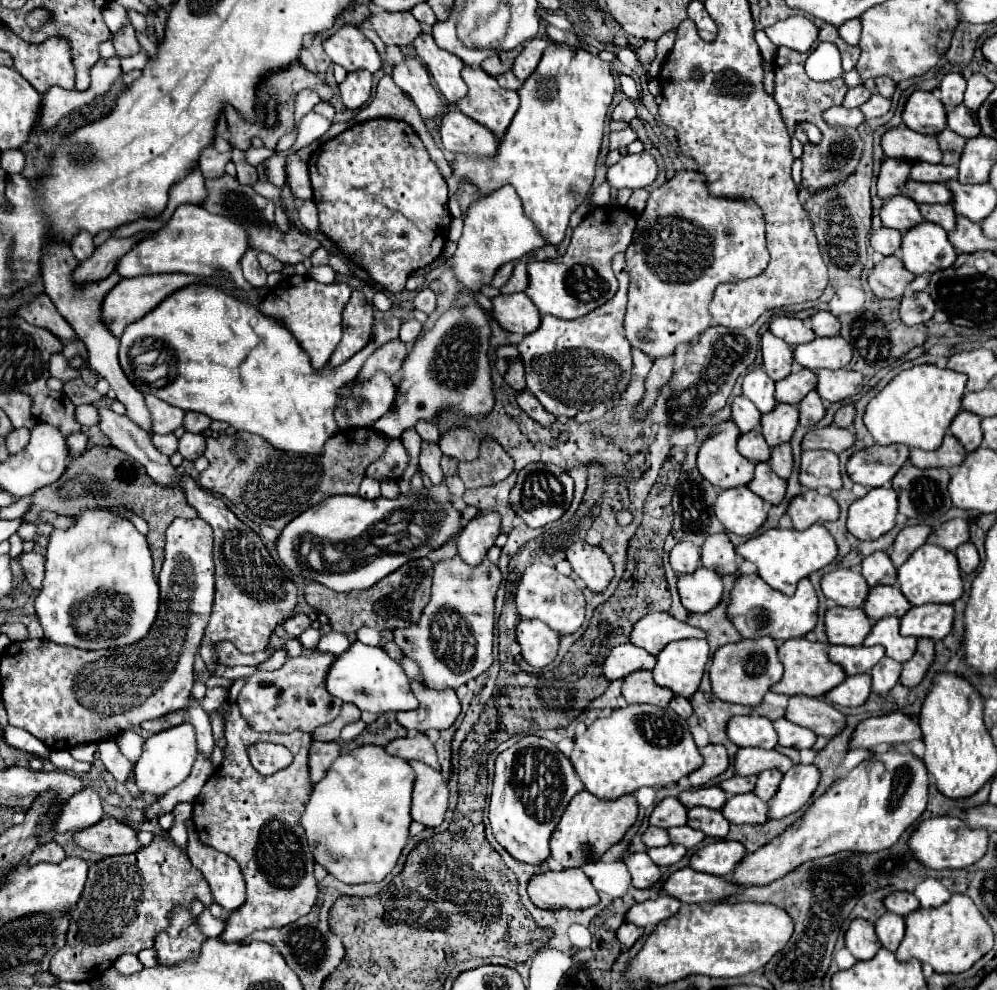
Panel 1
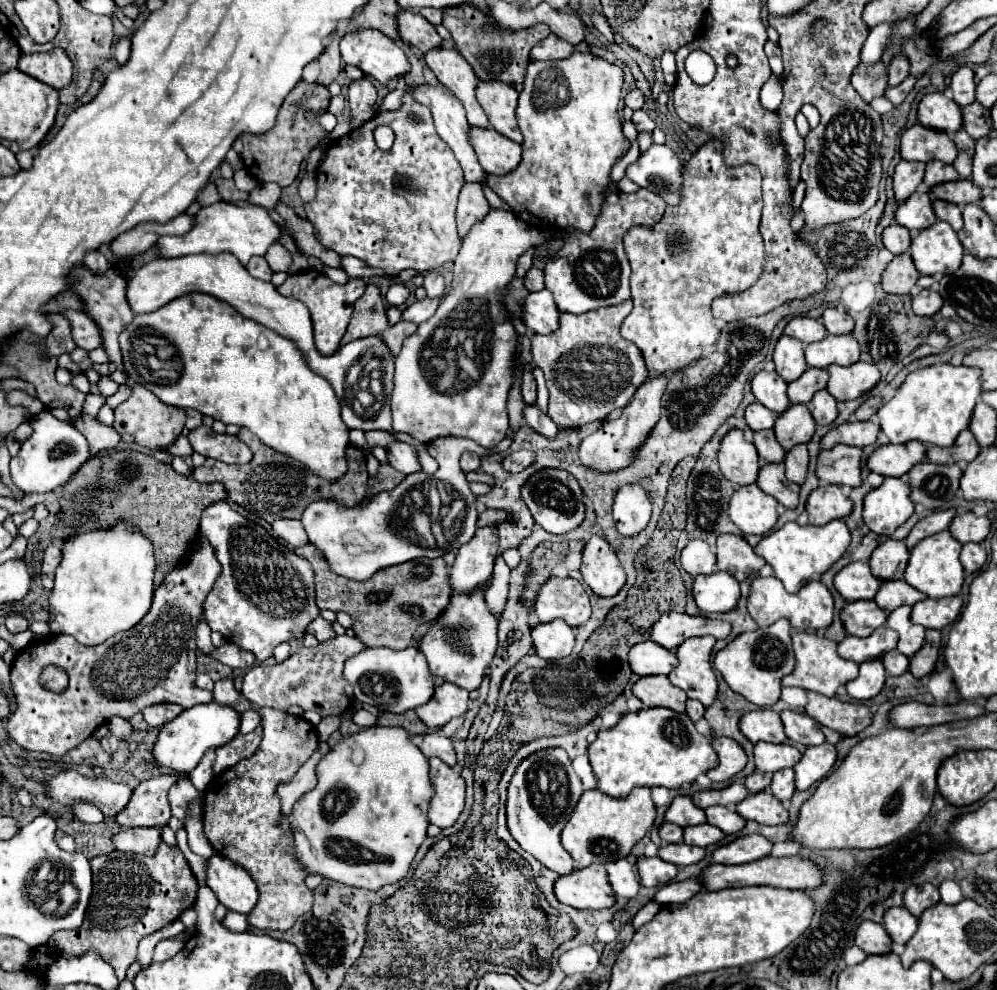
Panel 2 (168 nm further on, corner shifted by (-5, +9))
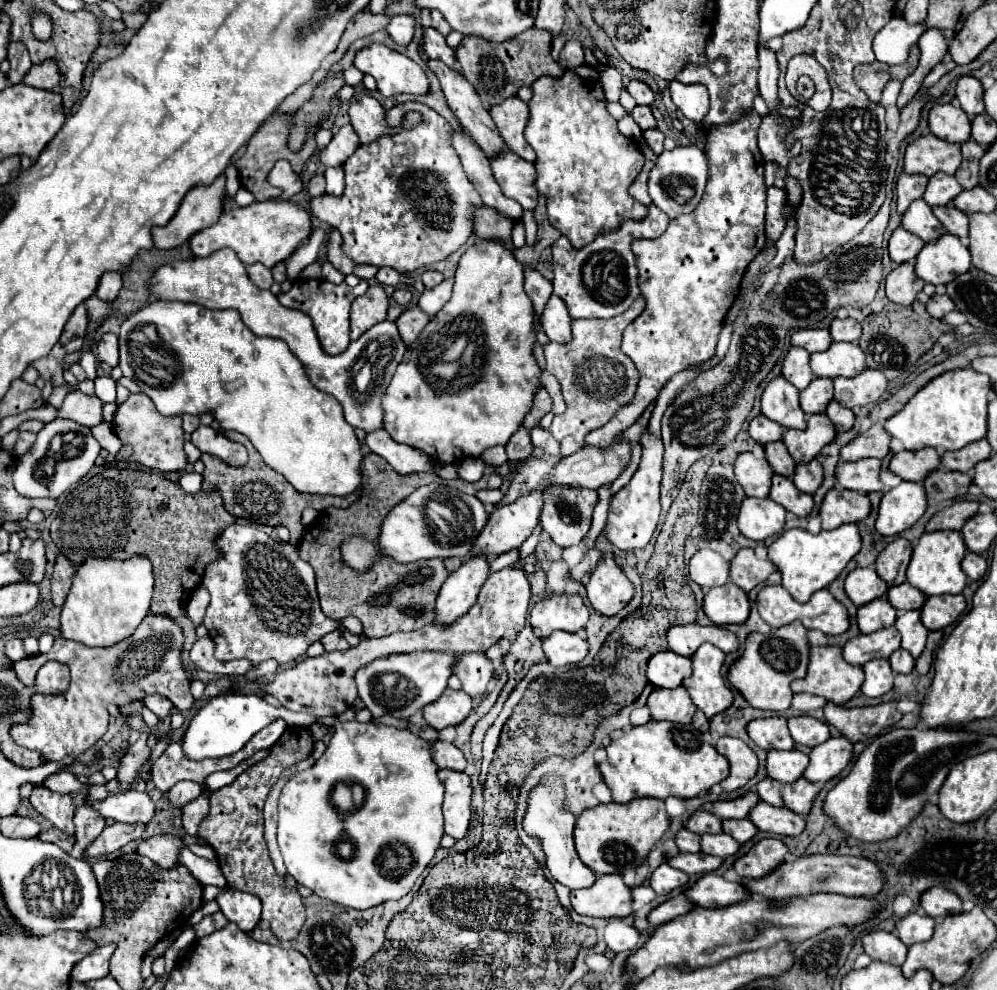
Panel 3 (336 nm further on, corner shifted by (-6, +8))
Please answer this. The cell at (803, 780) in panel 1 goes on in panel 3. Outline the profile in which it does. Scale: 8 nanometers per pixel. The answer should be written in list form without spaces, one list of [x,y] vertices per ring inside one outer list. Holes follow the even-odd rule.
[[[831,737],[825,743],[811,749],[809,765],[803,777],[811,783],[823,785],[825,781],[837,777],[851,761],[853,745],[845,737]]]

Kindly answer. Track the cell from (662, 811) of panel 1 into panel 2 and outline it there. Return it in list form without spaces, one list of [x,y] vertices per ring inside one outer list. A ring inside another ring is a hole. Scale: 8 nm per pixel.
[[[678,796],[678,798],[674,798],[674,802],[670,804],[670,808],[666,812],[666,822],[672,822],[672,824],[686,828],[686,826],[704,824],[706,814],[704,814],[704,810],[694,806],[690,796]]]

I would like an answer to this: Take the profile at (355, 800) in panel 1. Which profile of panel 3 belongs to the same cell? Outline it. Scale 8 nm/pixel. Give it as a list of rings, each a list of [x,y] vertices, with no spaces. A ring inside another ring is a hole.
[[[349,721],[333,723],[333,737],[317,763],[291,777],[281,793],[279,799],[279,849],[285,859],[287,873],[299,883],[309,887],[315,895],[331,899],[335,903],[341,903],[345,907],[353,909],[369,909],[373,905],[379,905],[389,899],[401,899],[409,893],[417,877],[423,873],[423,869],[433,859],[439,841],[443,837],[443,783],[437,779],[437,765],[431,759],[429,743],[421,737],[413,735],[409,729],[395,729],[385,725],[373,725],[373,723],[359,723]],[[335,783],[359,783],[365,791],[365,801],[355,813],[339,813],[335,805],[331,803],[331,791]],[[347,841],[353,845],[353,857],[347,861],[337,853],[337,843]],[[389,845],[405,845],[411,851],[413,863],[401,877],[385,877],[379,873],[379,867],[375,865],[375,859],[381,855],[381,851]]]

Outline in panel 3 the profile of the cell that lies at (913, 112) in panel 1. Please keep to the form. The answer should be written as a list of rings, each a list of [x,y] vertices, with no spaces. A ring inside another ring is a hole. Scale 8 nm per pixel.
[[[951,103],[933,105],[929,111],[929,129],[949,143],[963,143],[971,135],[971,121],[961,107]]]

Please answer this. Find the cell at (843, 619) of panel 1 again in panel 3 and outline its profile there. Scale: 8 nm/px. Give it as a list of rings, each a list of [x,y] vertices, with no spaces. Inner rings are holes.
[[[875,599],[863,607],[859,607],[857,611],[857,627],[861,633],[873,633],[879,631],[883,627],[891,627],[895,623],[897,611],[889,605],[889,601],[883,599]]]

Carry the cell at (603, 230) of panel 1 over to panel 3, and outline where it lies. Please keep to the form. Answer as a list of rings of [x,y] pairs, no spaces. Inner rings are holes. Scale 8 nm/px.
[[[651,203],[647,207],[647,217],[637,221],[625,219],[623,223],[619,223],[617,229],[601,233],[593,243],[585,245],[583,249],[575,249],[571,243],[553,247],[553,293],[565,301],[571,319],[609,319],[621,315],[627,307],[633,305],[635,297],[639,297],[639,287],[631,241],[639,237],[659,237],[661,233],[665,233],[667,221],[669,217],[657,205]]]

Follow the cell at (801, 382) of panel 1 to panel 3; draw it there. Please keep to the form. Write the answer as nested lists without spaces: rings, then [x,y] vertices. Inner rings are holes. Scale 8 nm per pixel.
[[[813,379],[809,383],[809,387],[799,393],[801,409],[807,415],[821,413],[831,399],[833,399],[833,381],[831,379]]]

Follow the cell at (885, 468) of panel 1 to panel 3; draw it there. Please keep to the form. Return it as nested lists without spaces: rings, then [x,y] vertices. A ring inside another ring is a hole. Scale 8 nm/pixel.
[[[931,447],[919,451],[899,451],[889,461],[889,471],[893,471],[905,481],[915,483],[923,481],[923,477],[935,467],[939,467],[939,453]]]

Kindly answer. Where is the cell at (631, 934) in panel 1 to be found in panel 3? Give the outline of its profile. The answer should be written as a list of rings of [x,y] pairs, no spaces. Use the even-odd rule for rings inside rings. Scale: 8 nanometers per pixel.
[[[677,895],[677,897],[673,897],[673,899],[657,905],[657,907],[647,915],[647,921],[649,921],[653,927],[655,927],[655,925],[663,925],[663,923],[667,923],[669,919],[675,919],[675,917],[683,915],[683,913],[689,911],[691,907],[693,907],[693,903],[685,901],[683,895]]]

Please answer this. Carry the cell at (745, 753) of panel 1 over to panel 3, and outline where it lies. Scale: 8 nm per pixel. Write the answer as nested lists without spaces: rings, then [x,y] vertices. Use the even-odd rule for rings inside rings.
[[[797,749],[791,751],[767,751],[767,775],[781,783],[797,781],[807,769],[809,757]]]

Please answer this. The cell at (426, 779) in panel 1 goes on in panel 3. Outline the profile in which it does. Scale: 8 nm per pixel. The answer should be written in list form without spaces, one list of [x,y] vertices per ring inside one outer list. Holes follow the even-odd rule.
[[[439,769],[439,779],[445,785],[445,833],[453,839],[461,839],[471,819],[471,779],[467,773],[453,769]]]

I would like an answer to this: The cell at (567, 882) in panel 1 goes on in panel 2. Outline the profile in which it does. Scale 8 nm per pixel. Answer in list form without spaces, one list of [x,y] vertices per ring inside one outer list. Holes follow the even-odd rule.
[[[592,864],[584,870],[560,876],[554,884],[554,892],[562,904],[572,908],[602,910],[614,906],[616,902],[608,882],[608,872],[602,864]]]

